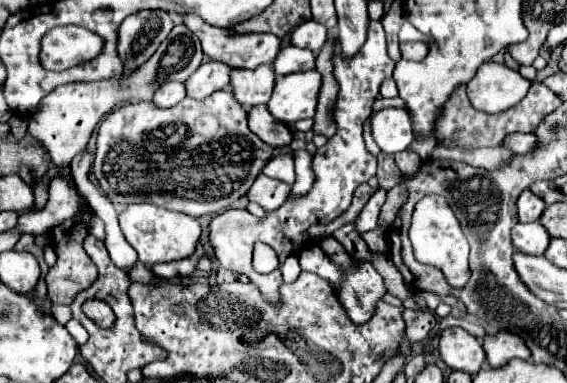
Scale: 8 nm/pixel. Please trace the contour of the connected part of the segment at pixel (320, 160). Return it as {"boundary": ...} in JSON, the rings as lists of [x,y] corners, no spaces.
{"boundary":[[[381,22],[369,24],[367,42],[363,44],[361,52],[353,56],[351,60],[343,60],[339,50],[335,52],[335,78],[339,82],[339,96],[335,104],[335,122],[337,122],[337,134],[329,138],[329,142],[323,148],[317,148],[313,156],[313,170],[315,170],[315,184],[309,190],[307,196],[299,200],[287,200],[277,212],[269,212],[265,218],[255,218],[247,210],[229,210],[213,218],[211,222],[211,244],[215,248],[217,260],[221,268],[227,268],[237,274],[249,276],[251,282],[259,286],[263,296],[271,300],[273,304],[279,304],[279,286],[283,284],[281,270],[275,268],[269,274],[257,274],[251,268],[251,254],[253,244],[257,240],[273,246],[273,250],[279,256],[279,262],[283,262],[289,254],[297,252],[297,240],[299,246],[305,246],[305,230],[309,224],[319,220],[333,220],[341,216],[353,198],[355,188],[361,182],[367,182],[371,176],[375,176],[377,158],[367,152],[363,142],[363,122],[371,116],[371,104],[375,102],[375,96],[379,92],[379,86],[385,78],[391,78],[395,62],[389,58],[385,48],[385,32]]]}

